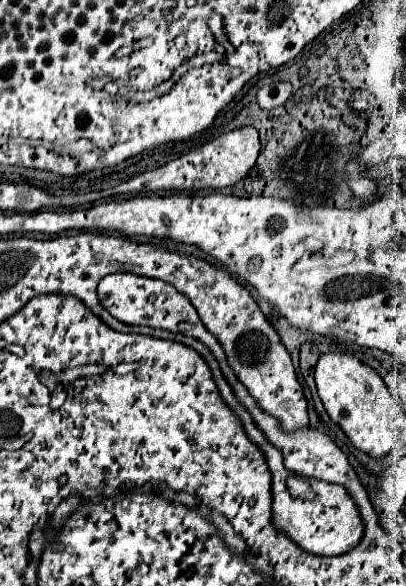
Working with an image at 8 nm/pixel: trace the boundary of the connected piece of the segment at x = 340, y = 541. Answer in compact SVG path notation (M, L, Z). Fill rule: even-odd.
M275 462L273 522L279 524L279 530L285 532L287 536L291 536L293 542L297 542L297 546L301 546L303 550L307 550L307 552L313 550L313 554L321 554L321 556L337 556L337 554L343 554L343 552L349 552L351 548L355 548L363 538L365 524L361 520L357 504L353 502L351 494L345 490L345 486L313 480L313 484L311 484L313 494L309 498L293 496L287 488L289 474L291 472L285 466L279 466L279 462ZM285 518L293 518L291 524Z

